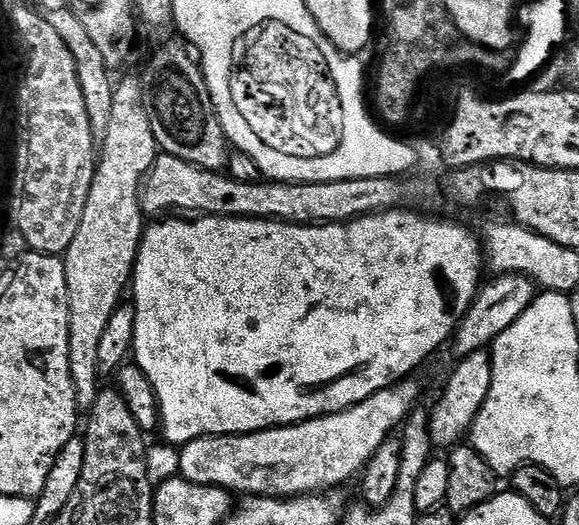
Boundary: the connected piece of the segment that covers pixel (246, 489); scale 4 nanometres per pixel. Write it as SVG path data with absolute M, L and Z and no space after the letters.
M414 380L397 382L393 386L375 392L367 400L347 408L343 412L328 414L322 418L312 418L306 422L296 422L290 426L276 426L270 430L260 430L250 434L205 434L180 447L180 477L191 484L222 486L224 490L237 496L264 496L266 498L296 498L298 494L316 494L344 487L348 478L356 479L365 469L367 460L375 456L379 444L402 425L418 405L417 397L421 386Z

